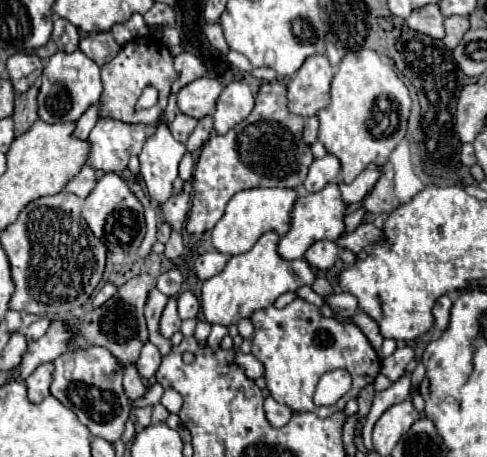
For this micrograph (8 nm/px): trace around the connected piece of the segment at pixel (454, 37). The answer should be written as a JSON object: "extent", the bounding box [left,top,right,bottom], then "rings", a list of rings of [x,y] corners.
{"extent":[442,16,470,48],"rings":[[[448,16],[444,20],[444,28],[446,28],[446,36],[442,38],[442,42],[448,48],[454,48],[462,40],[464,32],[470,28],[470,22],[466,16]]]}

